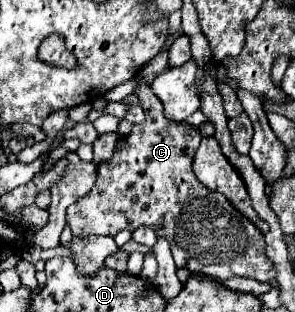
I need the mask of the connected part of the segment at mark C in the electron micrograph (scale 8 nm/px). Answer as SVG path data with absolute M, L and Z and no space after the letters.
M141 76L137 78L139 88L135 90L135 94L139 96L141 106L145 110L145 122L135 124L131 134L119 138L113 156L97 166L97 182L91 188L91 192L67 208L67 226L71 228L73 236L113 236L119 230L133 232L139 226L149 226L157 236L165 236L169 240L177 268L189 268L195 274L205 274L217 280L245 276L257 282L273 282L277 268L269 262L265 254L265 240L261 230L243 214L239 214L239 210L235 210L231 202L223 198L223 194L207 190L195 178L191 162L201 142L199 128L167 120L163 114L163 106L159 106L159 98L155 98L155 94Z

